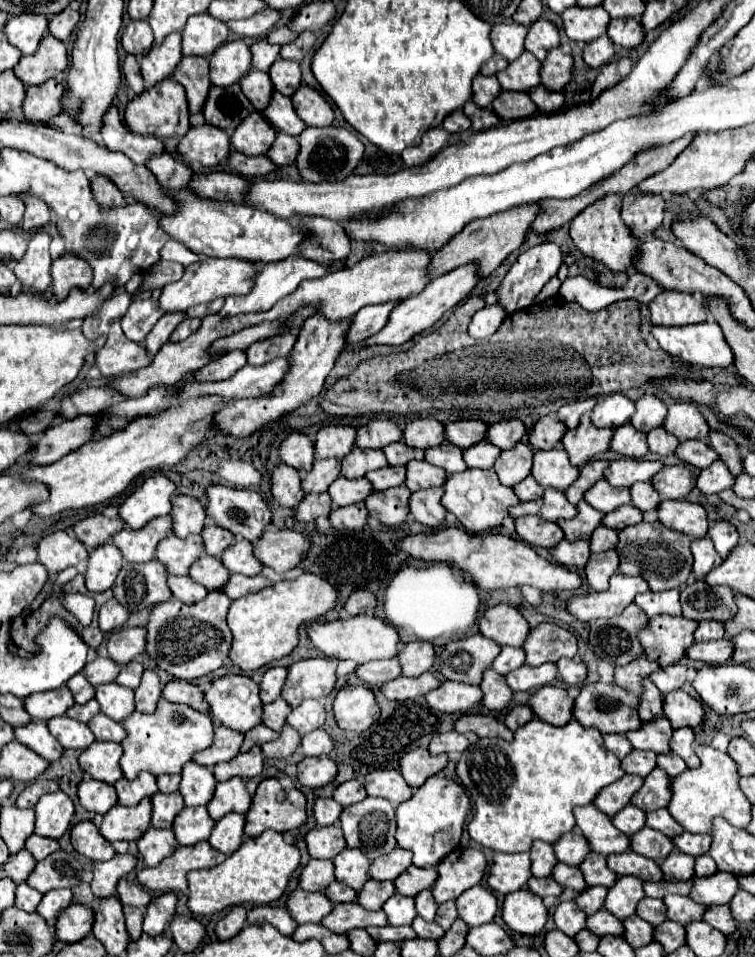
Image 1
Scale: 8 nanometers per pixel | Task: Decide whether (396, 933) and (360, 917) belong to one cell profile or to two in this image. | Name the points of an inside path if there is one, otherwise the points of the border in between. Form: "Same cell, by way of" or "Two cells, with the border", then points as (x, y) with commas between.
Two cells, with the border (366, 928), (370, 926), (382, 927), (388, 924)

